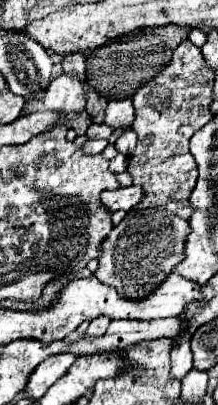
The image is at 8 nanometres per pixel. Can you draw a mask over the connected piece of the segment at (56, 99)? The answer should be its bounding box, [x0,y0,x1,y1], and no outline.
[22,74,86,116]

